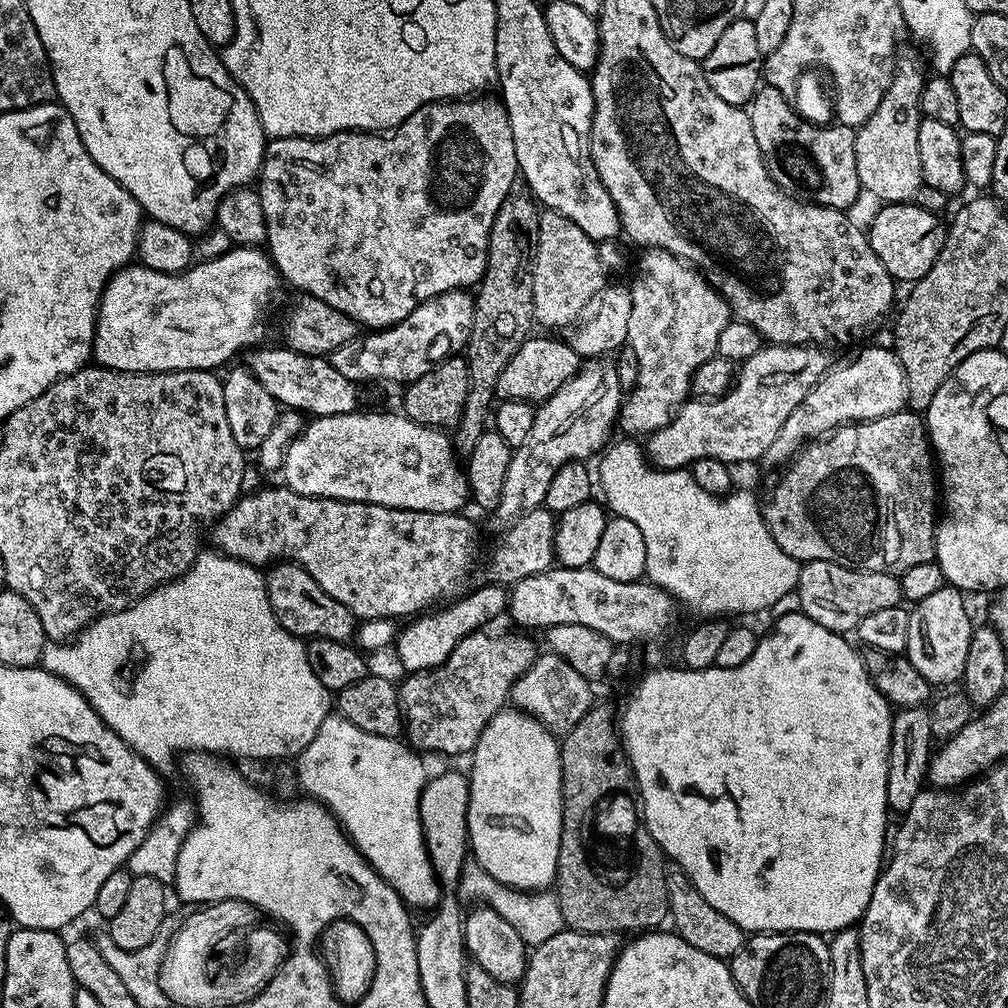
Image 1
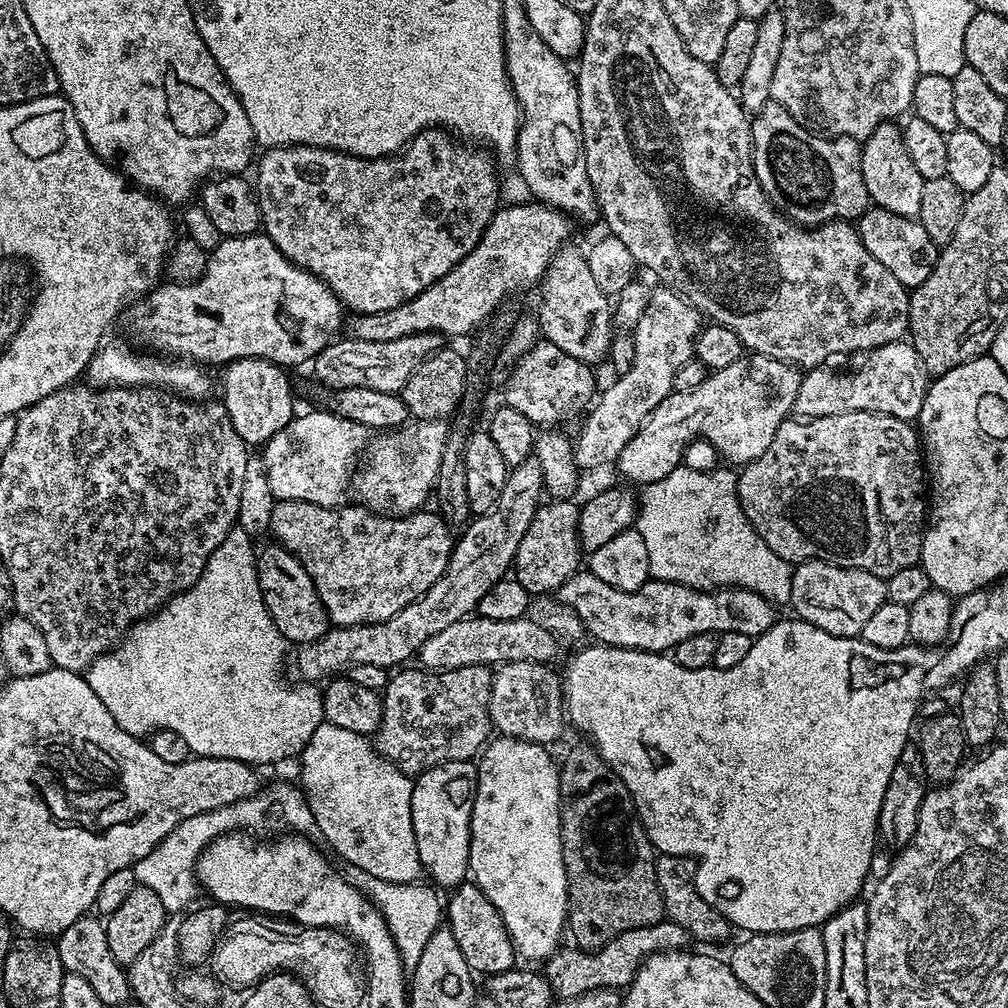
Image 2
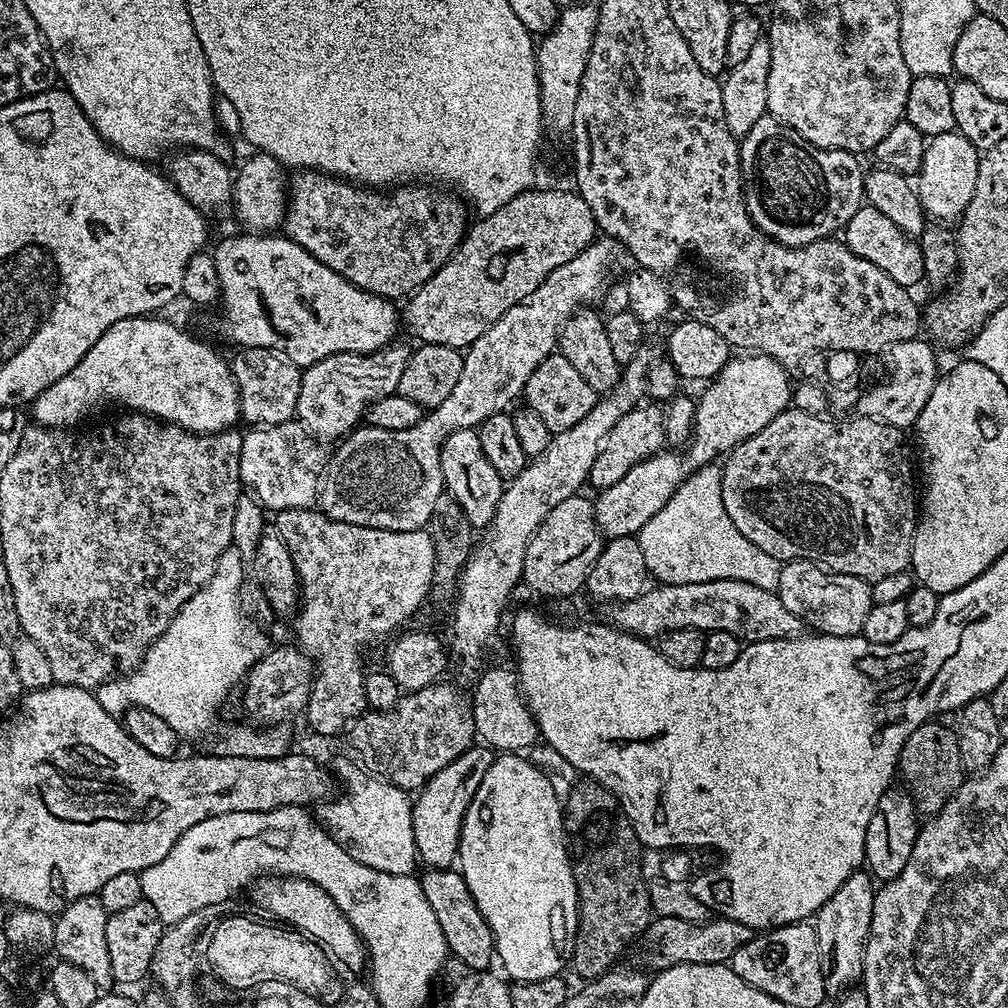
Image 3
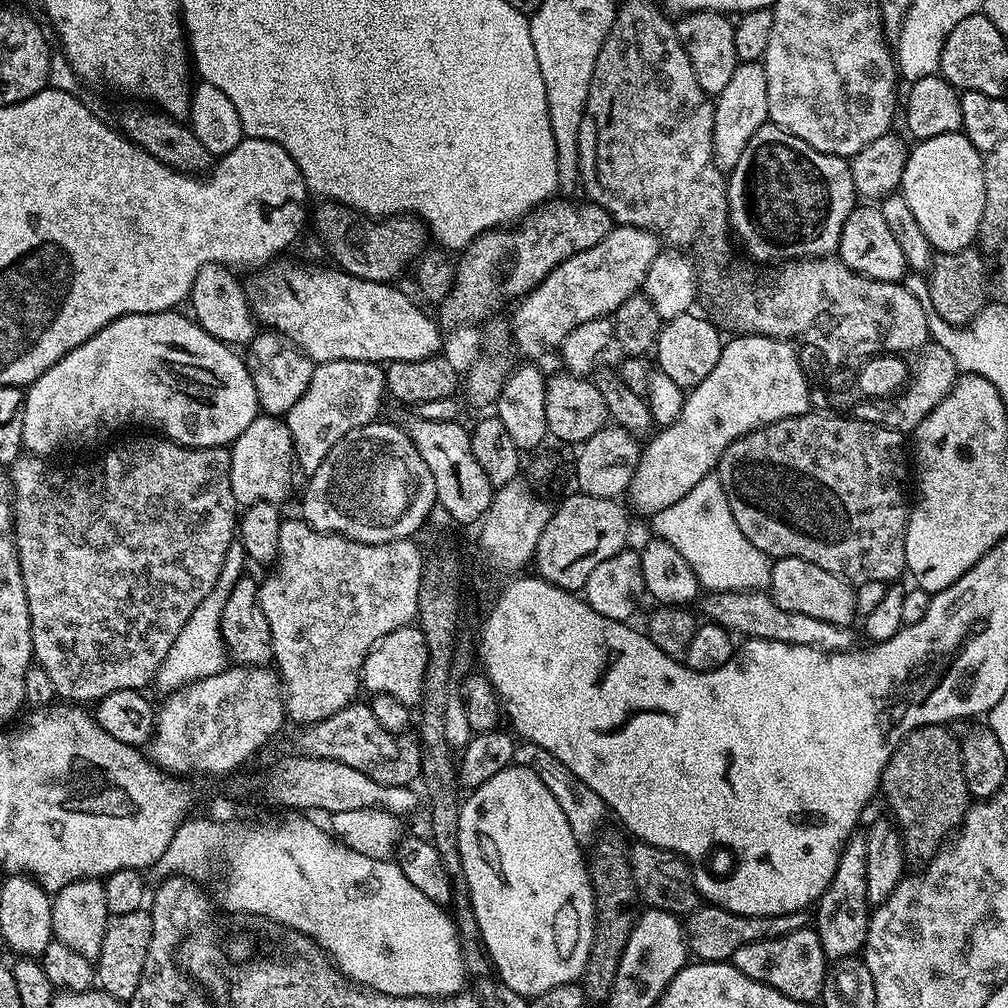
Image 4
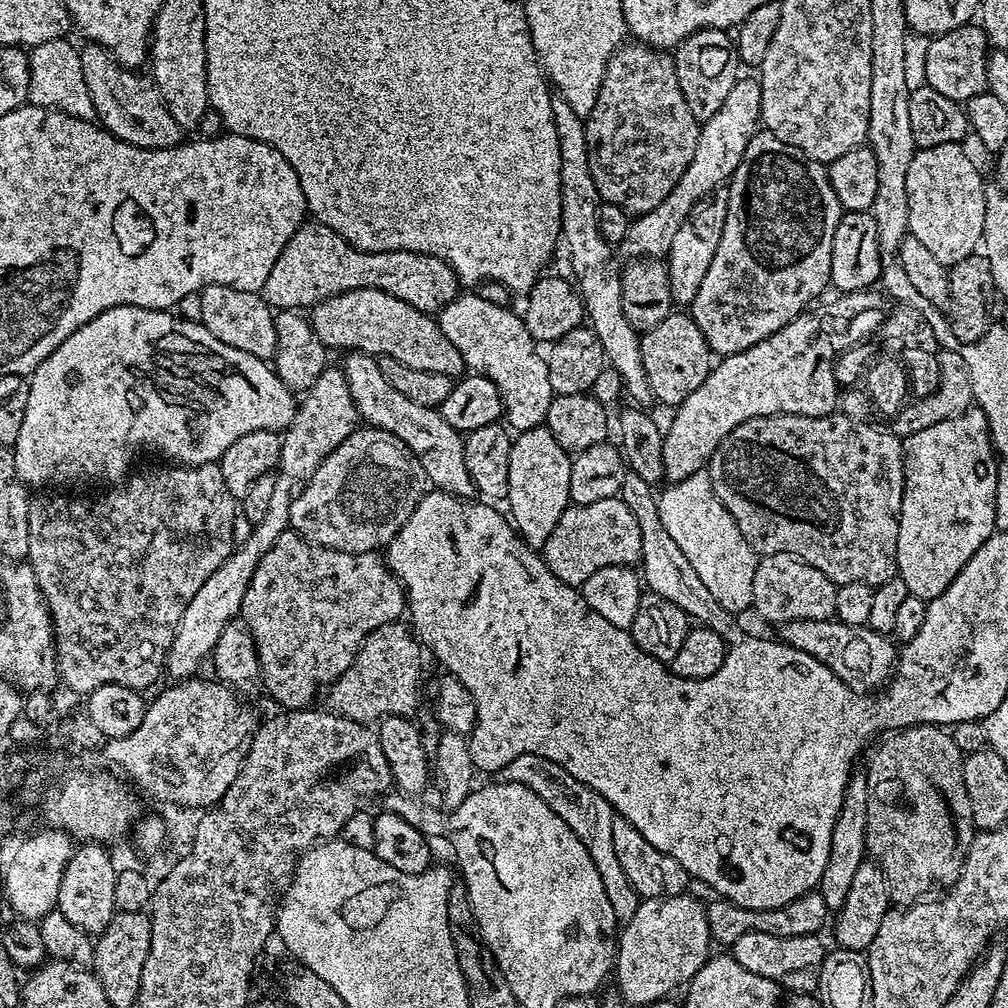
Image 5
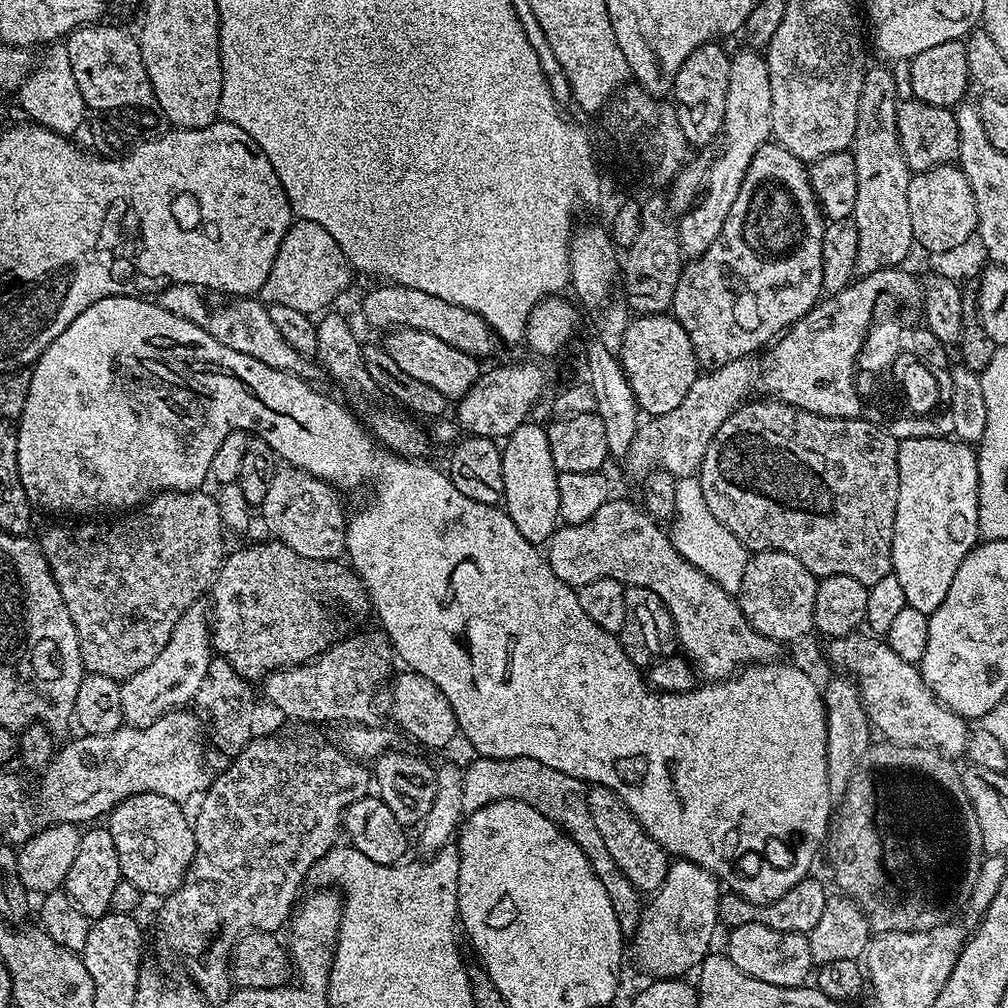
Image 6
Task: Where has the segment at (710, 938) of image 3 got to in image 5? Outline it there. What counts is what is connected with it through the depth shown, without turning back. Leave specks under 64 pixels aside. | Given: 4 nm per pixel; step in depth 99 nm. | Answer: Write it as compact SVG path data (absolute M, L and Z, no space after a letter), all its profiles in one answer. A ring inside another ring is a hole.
M819 890L802 894L798 898L794 898L794 902L770 910L750 910L723 898L712 898L712 901L707 901L706 911L713 941L717 945L724 944L724 946L738 942L738 938L742 938L742 934L750 934L751 932L774 934L778 938L815 936L823 933L824 923L827 920L829 923L830 920L830 909L826 906L826 898L822 898Z

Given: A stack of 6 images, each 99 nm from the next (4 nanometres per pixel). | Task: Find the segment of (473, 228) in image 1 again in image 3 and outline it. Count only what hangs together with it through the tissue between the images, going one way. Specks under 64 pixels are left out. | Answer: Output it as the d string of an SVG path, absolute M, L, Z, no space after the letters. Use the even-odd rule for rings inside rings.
M300 170L293 176L296 177L293 180L291 177L287 185L288 209L284 212L283 235L298 242L302 250L314 254L318 262L330 266L330 270L342 274L342 278L354 286L393 302L399 301L399 296L411 296L452 257L470 224L464 213L465 205L455 195L439 196L428 188L420 188L428 186L408 182L387 192L330 176L327 172Z

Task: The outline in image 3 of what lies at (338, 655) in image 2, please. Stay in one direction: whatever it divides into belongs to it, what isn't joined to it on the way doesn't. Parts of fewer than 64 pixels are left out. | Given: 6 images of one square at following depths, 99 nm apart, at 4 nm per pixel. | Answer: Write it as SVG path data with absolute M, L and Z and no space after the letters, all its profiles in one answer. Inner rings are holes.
M280 644L277 648L276 645L269 647L268 652L249 670L242 681L244 712L249 716L247 719L260 726L280 726L283 720L290 719L295 712L303 713L312 689L313 675L314 661L307 651L299 652L298 649L291 648L288 644Z

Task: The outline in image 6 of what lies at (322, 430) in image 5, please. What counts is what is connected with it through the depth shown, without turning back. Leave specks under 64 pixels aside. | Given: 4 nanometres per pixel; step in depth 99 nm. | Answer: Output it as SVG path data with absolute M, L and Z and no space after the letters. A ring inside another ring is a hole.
M200 602L190 605L178 620L178 626L174 626L170 642L162 646L162 654L158 654L150 666L138 670L138 674L128 677L119 685L125 725L145 728L167 712L183 709L195 701L214 657L210 612L202 605Z

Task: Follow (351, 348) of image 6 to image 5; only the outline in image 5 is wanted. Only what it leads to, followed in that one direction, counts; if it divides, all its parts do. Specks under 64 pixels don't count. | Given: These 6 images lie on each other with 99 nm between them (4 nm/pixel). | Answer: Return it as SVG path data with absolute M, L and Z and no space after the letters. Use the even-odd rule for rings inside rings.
M349 351L342 363L342 371L346 378L346 386L350 388L350 398L354 398L357 417L367 427L386 430L394 434L412 453L419 471L428 475L433 489L449 492L452 496L468 498L474 489L470 482L469 471L466 470L466 456L464 454L464 436L442 418L442 414L435 408L418 406L418 402L410 402L390 382L386 382L386 374L382 374L377 357L367 356L365 352Z

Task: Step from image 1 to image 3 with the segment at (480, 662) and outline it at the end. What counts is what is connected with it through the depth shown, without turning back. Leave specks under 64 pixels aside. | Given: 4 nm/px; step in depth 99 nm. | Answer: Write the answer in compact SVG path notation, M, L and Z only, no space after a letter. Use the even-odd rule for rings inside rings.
M437 682L417 692L401 695L399 702L389 712L369 710L352 721L350 725L352 748L375 775L402 789L419 790L430 778L434 778L434 774L438 774L438 770L442 770L442 766L454 762L454 758L458 758L466 749L473 747L477 734L472 721L471 703L465 697L464 700L460 697L460 692L454 685L444 683Z

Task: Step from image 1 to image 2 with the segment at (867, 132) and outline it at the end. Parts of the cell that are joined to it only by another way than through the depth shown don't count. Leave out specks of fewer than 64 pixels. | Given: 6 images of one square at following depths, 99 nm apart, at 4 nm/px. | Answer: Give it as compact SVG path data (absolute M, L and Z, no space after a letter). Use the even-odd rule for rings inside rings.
M899 123L878 125L874 134L870 134L867 140L863 141L860 161L868 199L875 207L890 210L890 214L902 214L913 218L918 216L925 180L922 174L918 174L914 162L910 162L910 154L906 154L904 133Z

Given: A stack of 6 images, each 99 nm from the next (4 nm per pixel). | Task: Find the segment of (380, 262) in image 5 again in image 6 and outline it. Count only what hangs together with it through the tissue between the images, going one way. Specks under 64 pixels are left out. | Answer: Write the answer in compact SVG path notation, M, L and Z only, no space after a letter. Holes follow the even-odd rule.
M298 218L282 240L270 274L258 296L265 305L293 307L294 310L314 316L332 306L330 304L347 290L352 276L354 269L330 232L318 222Z

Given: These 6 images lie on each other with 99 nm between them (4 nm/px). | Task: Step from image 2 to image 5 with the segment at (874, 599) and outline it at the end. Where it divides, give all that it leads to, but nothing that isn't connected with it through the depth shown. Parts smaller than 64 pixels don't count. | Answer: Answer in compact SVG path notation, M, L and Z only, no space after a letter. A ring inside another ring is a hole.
M779 552L769 556L761 555L754 570L754 598L752 608L773 626L795 620L830 620L835 617L837 585L822 570L799 560L794 554Z

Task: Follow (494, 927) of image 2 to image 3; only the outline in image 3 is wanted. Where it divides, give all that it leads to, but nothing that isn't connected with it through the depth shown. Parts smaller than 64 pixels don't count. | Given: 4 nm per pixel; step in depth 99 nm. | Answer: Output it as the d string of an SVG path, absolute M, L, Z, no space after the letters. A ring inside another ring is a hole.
M428 868L425 876L419 877L422 894L426 894L426 902L430 902L430 910L434 910L438 918L438 926L442 926L442 934L448 943L449 953L456 956L468 970L484 970L493 963L496 943L492 937L486 918L482 918L482 910L474 902L470 894L470 886L466 886L464 877L452 868Z

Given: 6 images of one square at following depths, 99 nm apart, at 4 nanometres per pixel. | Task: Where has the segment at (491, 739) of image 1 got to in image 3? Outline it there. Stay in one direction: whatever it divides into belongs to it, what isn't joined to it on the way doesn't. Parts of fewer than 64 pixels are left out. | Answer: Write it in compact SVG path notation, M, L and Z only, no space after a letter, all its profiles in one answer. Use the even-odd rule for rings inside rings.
M500 754L493 759L490 770L486 770L486 778L482 778L482 782L466 810L464 821L460 827L458 871L464 877L466 886L470 886L470 894L474 898L478 910L482 910L482 918L486 918L486 922L490 926L492 937L496 943L495 955L498 957L498 964L500 960L501 966L505 968L503 971L516 982L534 982L542 978L561 975L565 971L563 968L567 969L572 959L572 945L580 927L580 899L576 893L576 879L572 873L570 849L566 843L564 813L562 800L559 796L556 796L554 788L547 780L547 776L542 769L536 768L531 760L523 755Z

